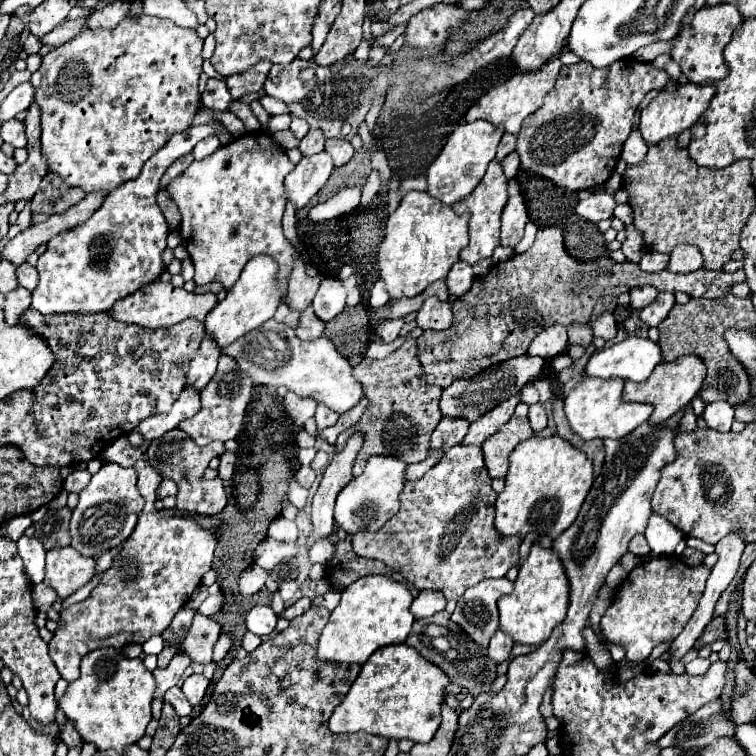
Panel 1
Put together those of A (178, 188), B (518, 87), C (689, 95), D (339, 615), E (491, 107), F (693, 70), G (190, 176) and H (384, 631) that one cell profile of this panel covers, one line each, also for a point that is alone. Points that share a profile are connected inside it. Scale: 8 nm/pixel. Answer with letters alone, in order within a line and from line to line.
A G
B E
C
D H
F

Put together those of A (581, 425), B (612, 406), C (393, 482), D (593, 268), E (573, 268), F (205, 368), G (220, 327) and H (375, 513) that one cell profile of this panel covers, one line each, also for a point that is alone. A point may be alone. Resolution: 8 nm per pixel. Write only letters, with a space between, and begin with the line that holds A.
A B
C H
D E
F
G

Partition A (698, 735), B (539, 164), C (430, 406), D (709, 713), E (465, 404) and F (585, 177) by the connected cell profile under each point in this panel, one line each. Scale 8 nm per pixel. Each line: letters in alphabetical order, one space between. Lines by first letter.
A D
B F
C
E

